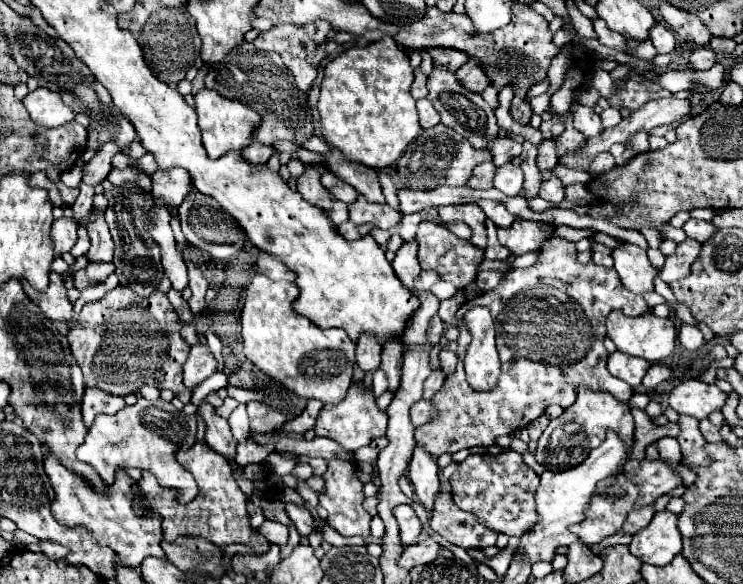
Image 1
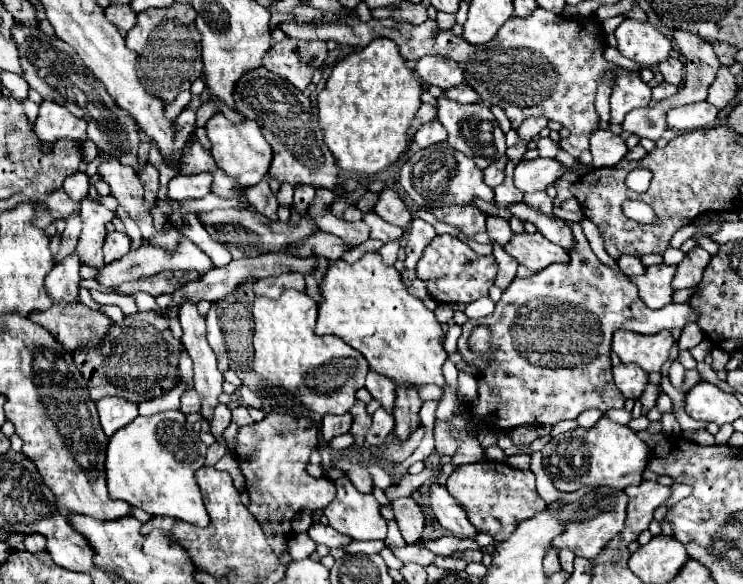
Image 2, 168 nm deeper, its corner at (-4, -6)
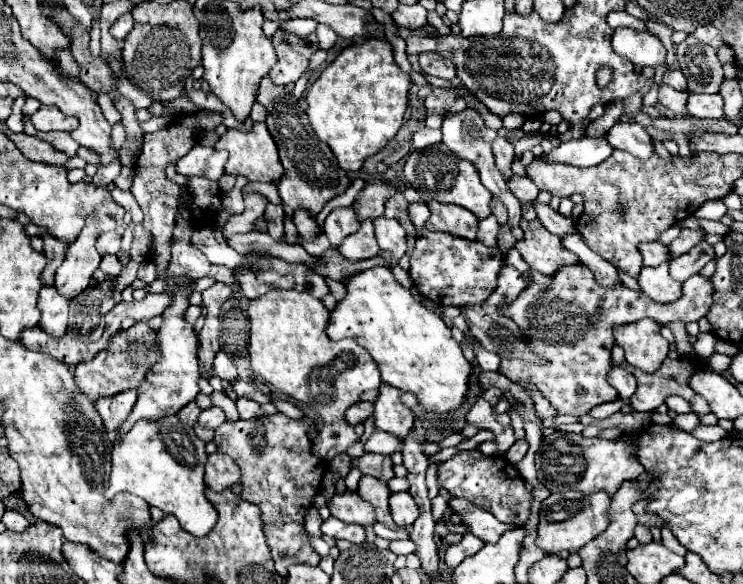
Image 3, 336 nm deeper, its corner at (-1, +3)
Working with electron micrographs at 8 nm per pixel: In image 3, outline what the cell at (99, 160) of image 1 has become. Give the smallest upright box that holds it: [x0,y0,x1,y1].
[56,215,100,299]

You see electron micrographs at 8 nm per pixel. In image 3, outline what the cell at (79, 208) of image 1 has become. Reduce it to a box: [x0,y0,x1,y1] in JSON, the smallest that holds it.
[40,235,66,283]

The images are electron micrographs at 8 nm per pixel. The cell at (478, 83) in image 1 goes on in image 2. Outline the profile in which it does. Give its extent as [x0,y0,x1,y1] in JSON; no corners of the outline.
[445,84,479,104]

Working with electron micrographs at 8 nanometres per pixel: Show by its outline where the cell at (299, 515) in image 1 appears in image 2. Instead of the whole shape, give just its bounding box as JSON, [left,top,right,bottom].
[309,524,351,548]

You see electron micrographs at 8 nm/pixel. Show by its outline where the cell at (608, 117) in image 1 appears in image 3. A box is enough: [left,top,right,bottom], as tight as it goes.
[676,35,724,95]

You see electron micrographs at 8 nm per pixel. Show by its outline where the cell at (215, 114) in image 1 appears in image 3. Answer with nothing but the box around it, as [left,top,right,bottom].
[214,123,282,181]

